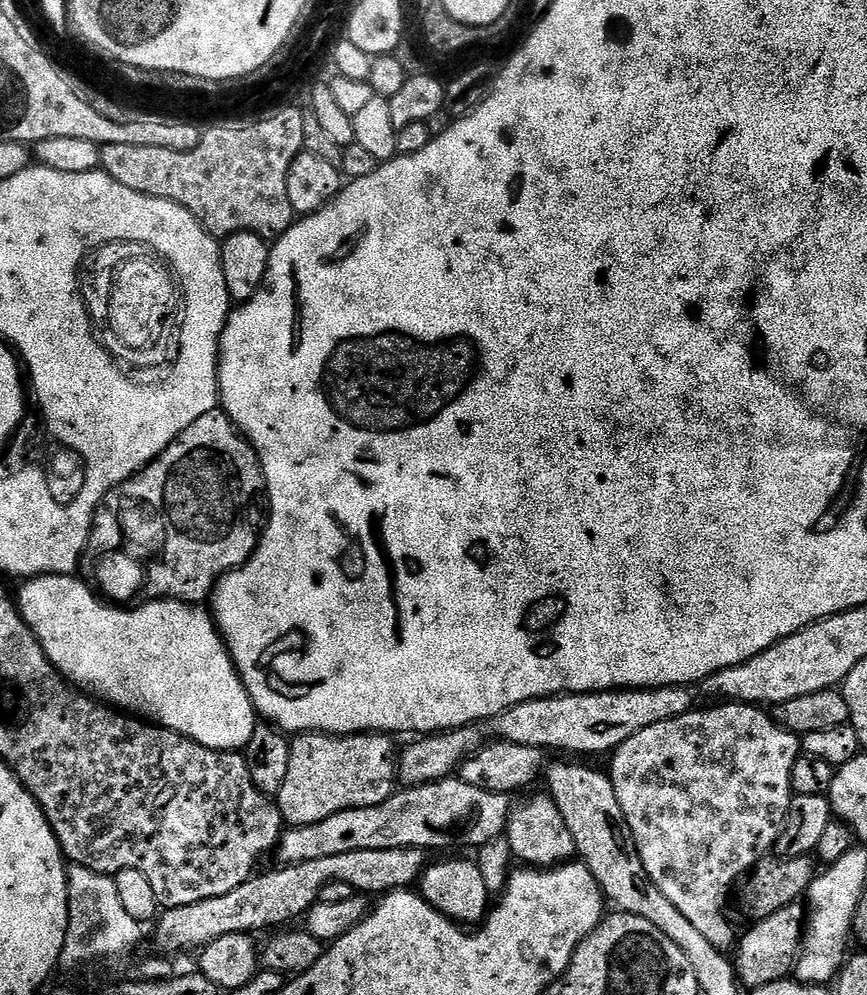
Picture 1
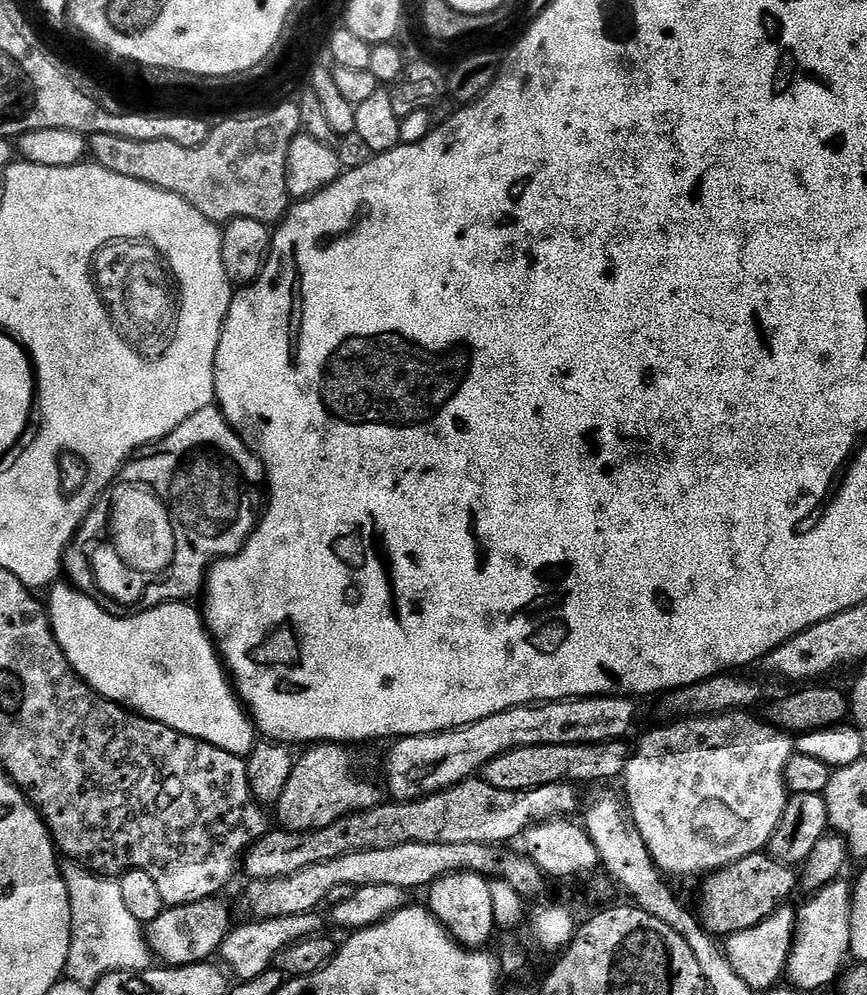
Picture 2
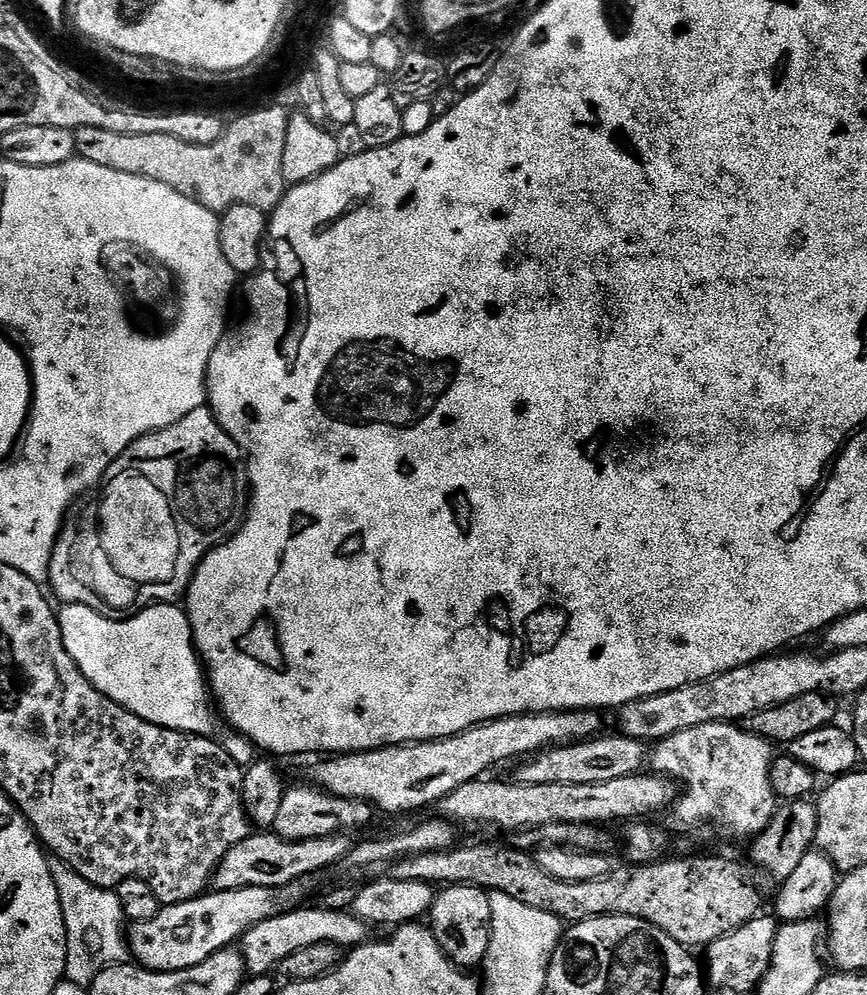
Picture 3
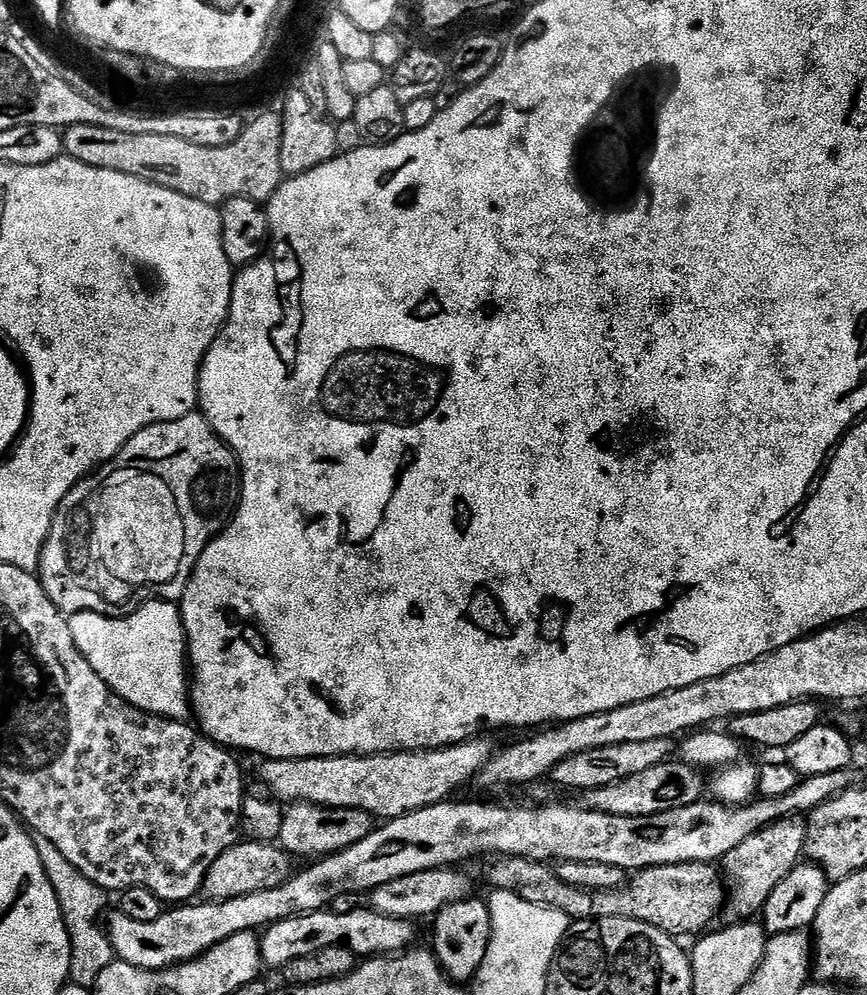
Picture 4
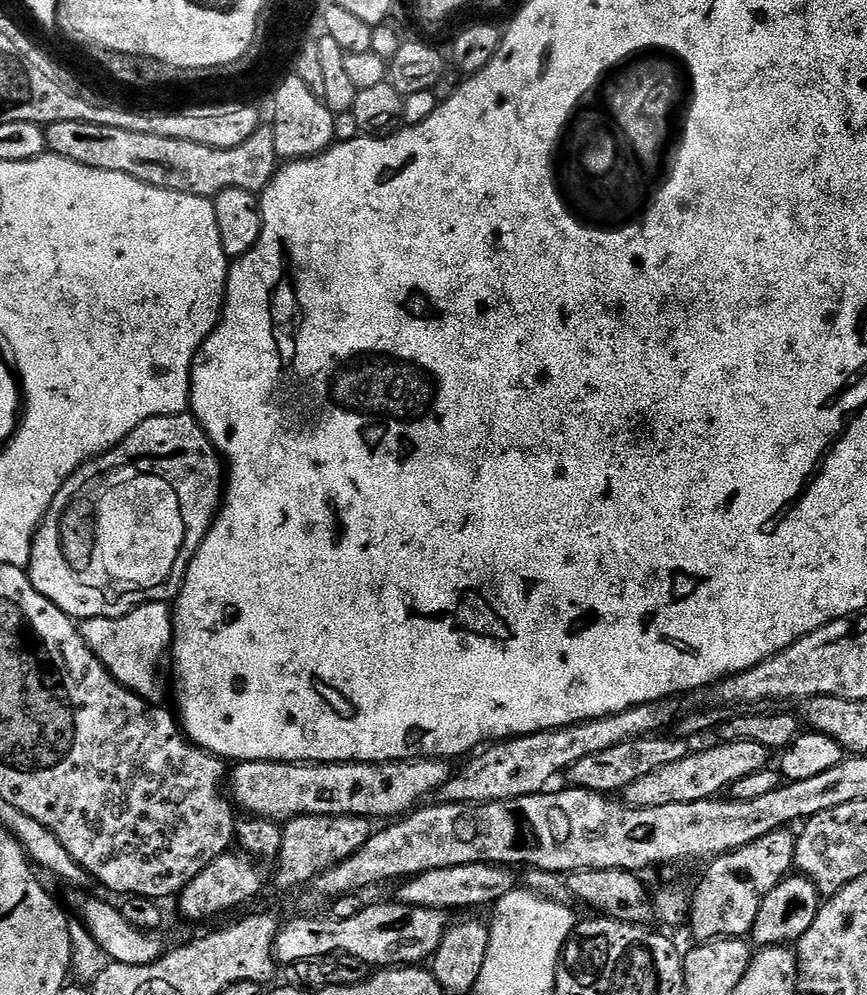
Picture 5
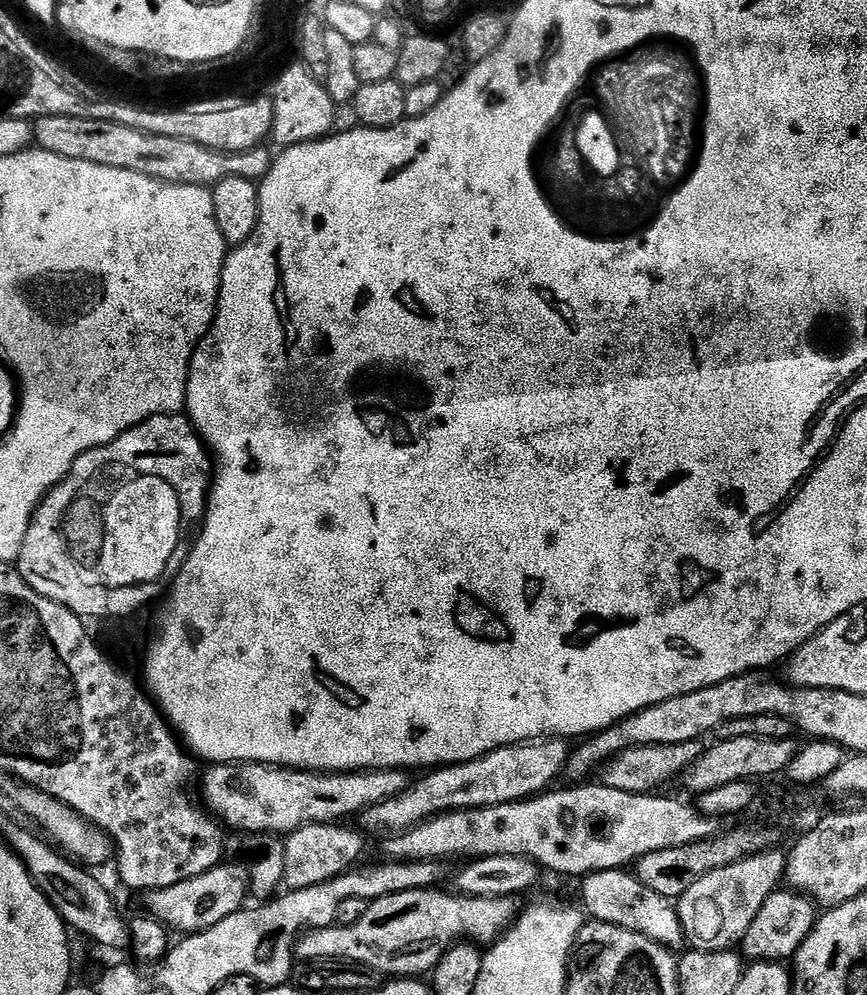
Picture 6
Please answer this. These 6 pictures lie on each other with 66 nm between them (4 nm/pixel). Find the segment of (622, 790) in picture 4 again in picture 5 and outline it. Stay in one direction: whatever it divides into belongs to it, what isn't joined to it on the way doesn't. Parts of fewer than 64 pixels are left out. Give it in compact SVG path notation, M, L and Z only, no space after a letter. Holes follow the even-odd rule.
M716 742L713 748L704 748L700 753L689 751L682 762L670 762L670 766L662 766L654 770L654 774L646 774L646 778L638 778L638 782L630 782L622 793L623 803L632 808L653 808L654 806L670 806L710 800L727 793L738 778L750 778L750 774L758 774L769 767L769 749L758 742Z

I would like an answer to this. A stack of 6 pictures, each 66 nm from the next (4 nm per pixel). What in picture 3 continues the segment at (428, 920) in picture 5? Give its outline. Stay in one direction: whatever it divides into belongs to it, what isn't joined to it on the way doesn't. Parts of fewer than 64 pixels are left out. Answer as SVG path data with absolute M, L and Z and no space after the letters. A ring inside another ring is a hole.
M301 906L266 922L258 922L258 926L246 933L242 938L242 951L247 971L251 975L267 976L279 969L283 960L290 958L290 954L298 954L298 950L306 950L306 946L318 946L318 942L330 942L342 949L351 950L369 939L369 925L351 911L335 912L323 906L312 907Z

